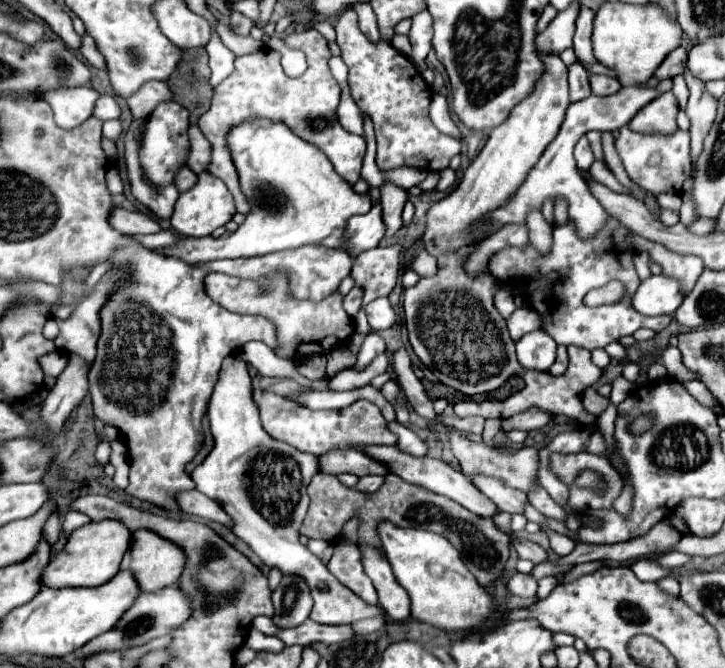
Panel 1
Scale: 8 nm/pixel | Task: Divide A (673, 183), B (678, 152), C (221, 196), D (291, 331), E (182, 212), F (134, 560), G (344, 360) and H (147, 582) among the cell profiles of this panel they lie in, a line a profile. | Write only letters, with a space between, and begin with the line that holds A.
A B
C E
D
F H
G

